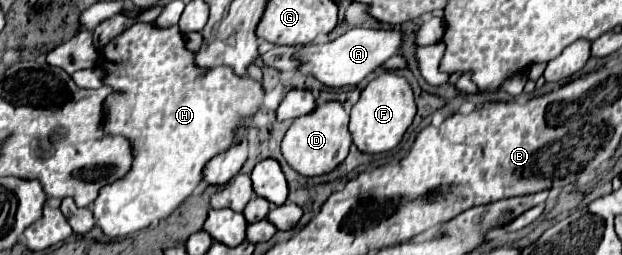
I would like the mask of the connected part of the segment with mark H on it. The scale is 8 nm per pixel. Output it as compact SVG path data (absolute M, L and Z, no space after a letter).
M136 23L136 25L132 25L130 29L126 29L122 35L118 35L114 41L110 41L106 47L102 47L102 65L100 65L100 67L102 67L102 71L104 71L104 85L110 85L110 87L122 91L122 93L114 93L114 95L110 95L110 97L106 99L106 119L104 119L106 123L104 123L104 129L106 129L108 133L112 133L112 135L122 135L122 137L126 137L126 139L132 143L132 147L134 147L134 167L132 167L132 171L130 171L126 177L122 177L120 181L114 181L114 183L102 187L98 199L96 199L96 201L92 203L92 207L90 207L90 211L92 211L94 219L96 219L96 225L104 231L104 235L106 235L108 239L128 237L128 235L132 235L132 233L136 233L136 231L140 231L140 229L146 229L146 227L152 225L154 221L166 219L178 205L182 205L184 199L190 197L190 193L192 193L192 191L198 187L198 183L202 181L202 169L204 169L204 165L206 165L214 155L218 155L218 153L222 153L222 151L226 151L226 149L230 147L230 143L234 141L234 127L238 127L240 119L242 119L242 117L248 117L248 115L254 115L254 113L258 111L260 103L262 103L264 91L262 91L262 85L258 85L254 79L250 79L250 77L236 77L236 75L232 73L230 67L216 67L216 69L210 69L210 71L198 69L198 67L194 67L194 61L192 61L192 59L194 59L194 53L188 51L188 49L184 47L182 33L180 33L178 27L160 29L160 27L154 27L152 23Z

